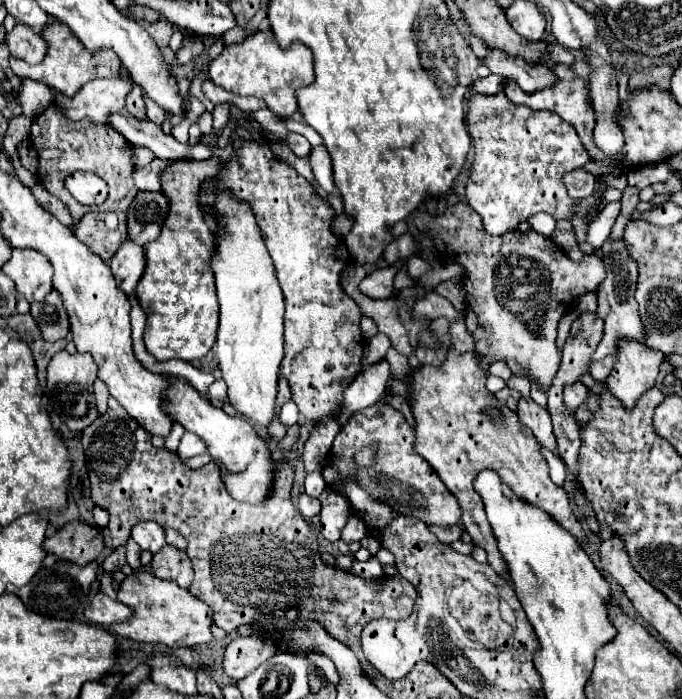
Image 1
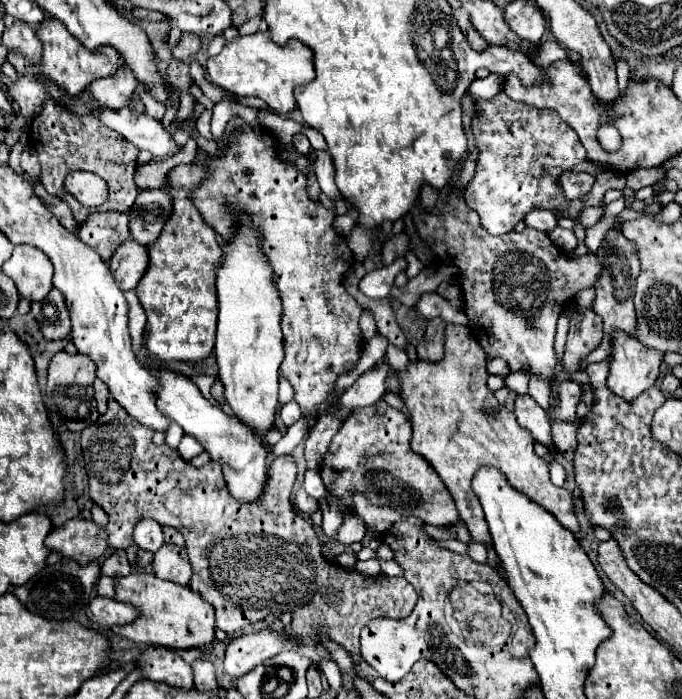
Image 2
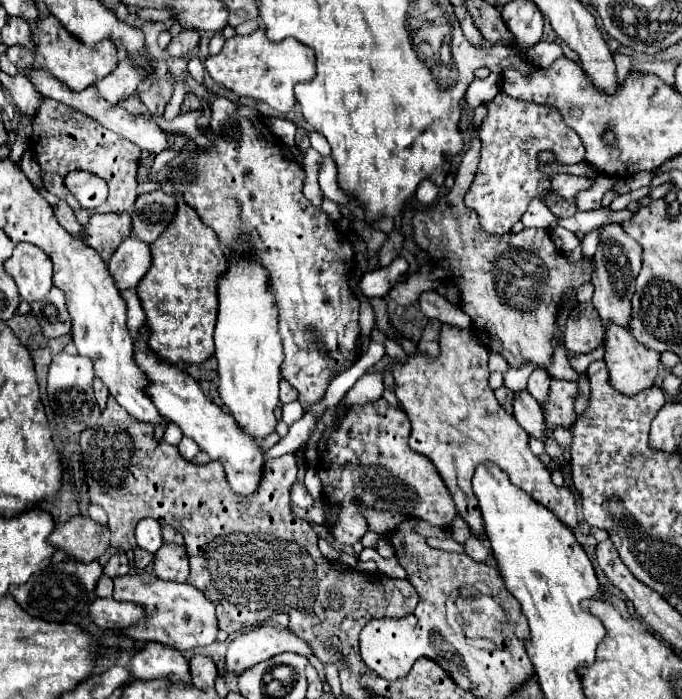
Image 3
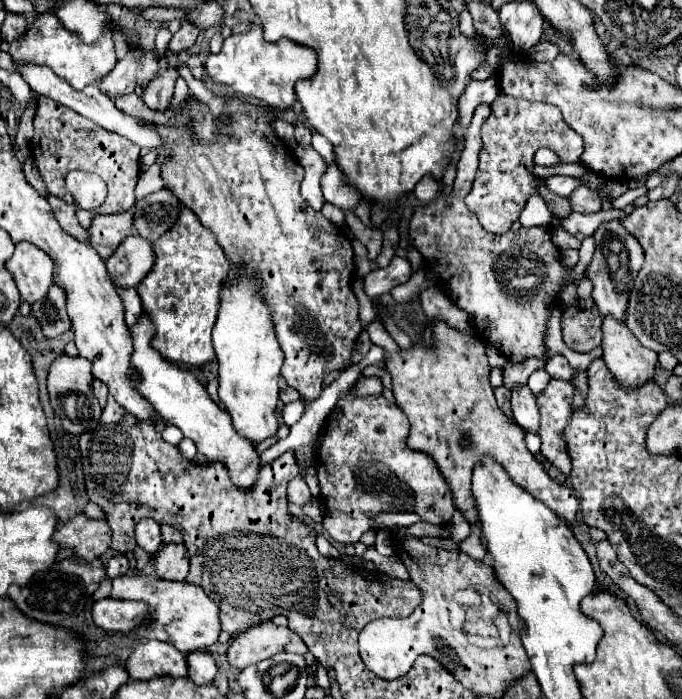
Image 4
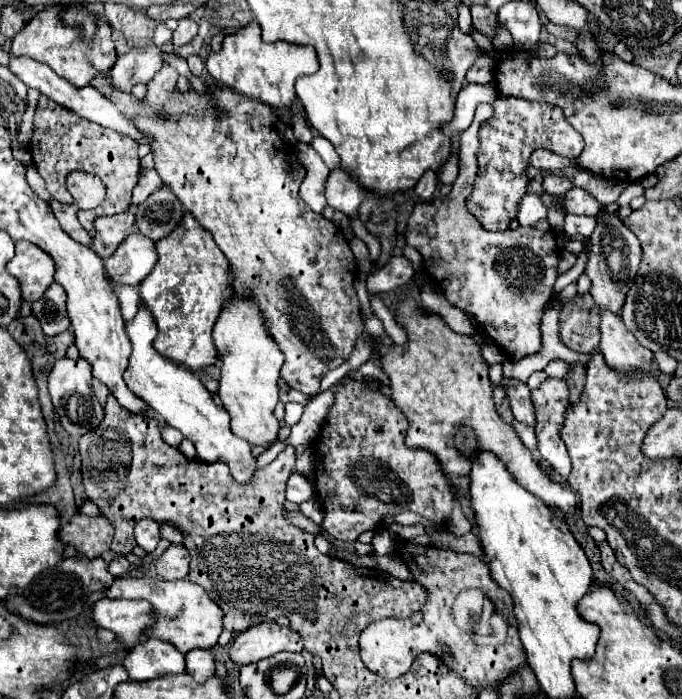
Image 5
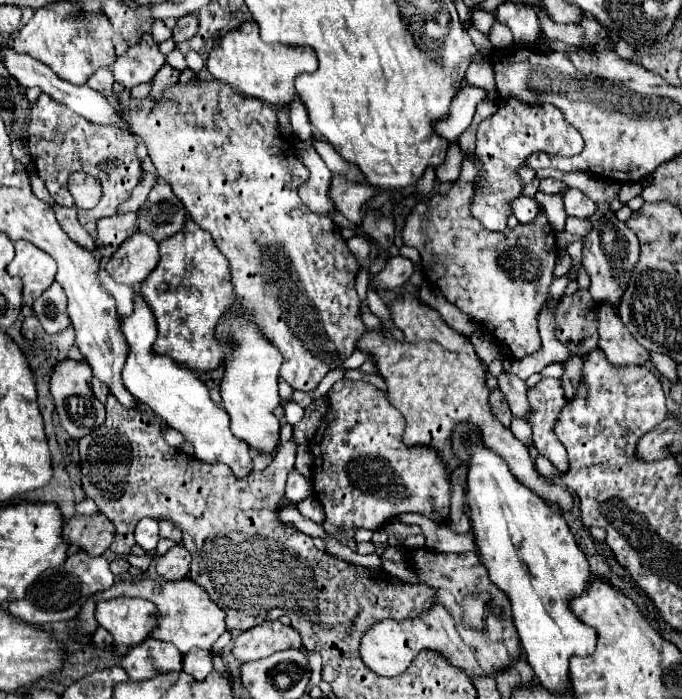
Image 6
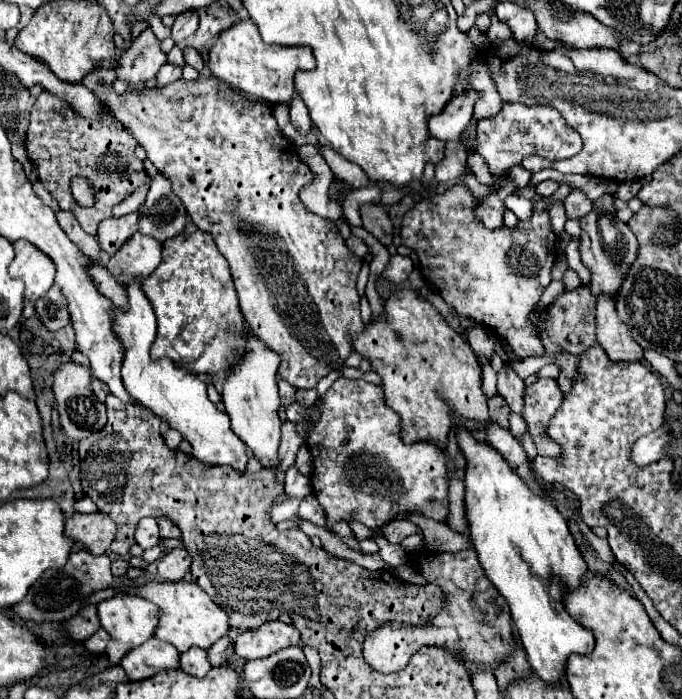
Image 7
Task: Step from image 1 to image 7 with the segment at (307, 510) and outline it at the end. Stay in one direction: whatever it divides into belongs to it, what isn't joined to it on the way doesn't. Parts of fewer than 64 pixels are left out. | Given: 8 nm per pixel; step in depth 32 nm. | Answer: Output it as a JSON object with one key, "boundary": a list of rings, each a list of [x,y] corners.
{"boundary":[[[292,464],[286,472],[286,478],[284,478],[284,492],[288,496],[298,496],[298,498],[304,498],[308,496],[312,490],[310,490],[310,478],[302,476],[296,468],[296,464]]]}

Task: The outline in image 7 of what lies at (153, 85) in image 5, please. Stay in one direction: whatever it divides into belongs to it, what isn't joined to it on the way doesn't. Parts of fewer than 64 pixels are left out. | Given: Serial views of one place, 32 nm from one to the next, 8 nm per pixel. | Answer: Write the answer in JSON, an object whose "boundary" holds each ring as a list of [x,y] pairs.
{"boundary":[[[166,62],[166,64],[160,68],[158,76],[156,76],[156,80],[158,80],[158,84],[156,84],[156,86],[170,84],[170,82],[178,80],[180,76],[182,76],[182,66],[176,66],[176,64],[170,64],[170,62]]]}

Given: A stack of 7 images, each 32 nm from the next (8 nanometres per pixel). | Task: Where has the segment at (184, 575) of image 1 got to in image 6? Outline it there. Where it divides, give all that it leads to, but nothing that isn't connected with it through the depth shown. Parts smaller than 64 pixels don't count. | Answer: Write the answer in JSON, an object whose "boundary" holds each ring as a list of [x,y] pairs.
{"boundary":[[[178,544],[158,558],[156,572],[164,580],[182,580],[190,572],[190,560],[192,558],[190,558],[188,550],[182,544]]]}

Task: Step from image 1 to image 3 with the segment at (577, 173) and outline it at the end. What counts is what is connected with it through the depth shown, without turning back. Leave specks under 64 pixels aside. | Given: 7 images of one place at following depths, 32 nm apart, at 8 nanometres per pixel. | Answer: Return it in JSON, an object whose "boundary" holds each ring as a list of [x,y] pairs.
{"boundary":[[[572,174],[552,176],[552,190],[566,200],[572,200],[576,192],[580,192],[582,188],[590,188],[590,186],[592,186],[592,180],[586,176],[572,176]]]}

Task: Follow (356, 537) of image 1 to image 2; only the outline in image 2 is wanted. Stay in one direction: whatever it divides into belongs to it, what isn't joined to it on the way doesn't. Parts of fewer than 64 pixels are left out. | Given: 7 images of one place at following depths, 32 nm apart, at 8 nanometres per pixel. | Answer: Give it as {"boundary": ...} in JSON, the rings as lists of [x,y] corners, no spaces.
{"boundary":[[[378,400],[374,406],[356,408],[334,434],[328,452],[322,458],[320,476],[326,490],[344,504],[342,526],[336,532],[338,542],[350,546],[360,542],[366,532],[364,520],[354,510],[352,490],[364,494],[370,504],[388,506],[402,516],[414,516],[426,524],[448,528],[458,522],[460,514],[448,488],[432,464],[412,452],[410,436],[412,430],[406,414],[388,406],[384,400]]]}

